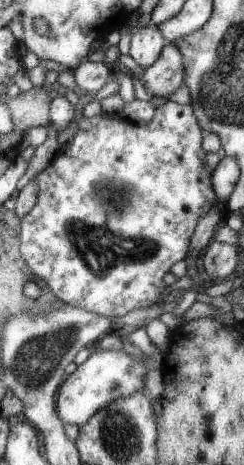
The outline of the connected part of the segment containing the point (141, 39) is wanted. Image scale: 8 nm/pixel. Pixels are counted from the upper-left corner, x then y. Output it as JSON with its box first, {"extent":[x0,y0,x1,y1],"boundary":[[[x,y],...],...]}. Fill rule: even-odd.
{"extent":[129,22,166,69],"boundary":[[[150,22],[148,26],[135,30],[135,33],[131,32],[129,55],[136,64],[147,69],[161,56],[166,43],[162,31],[158,30],[157,23]]]}

